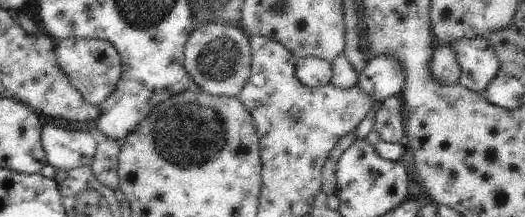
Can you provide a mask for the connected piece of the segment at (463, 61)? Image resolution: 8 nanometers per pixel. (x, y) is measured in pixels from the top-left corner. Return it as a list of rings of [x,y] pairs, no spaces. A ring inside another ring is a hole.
[[[483,37],[460,39],[451,45],[458,57],[461,76],[458,83],[476,93],[482,93],[501,74],[498,56],[491,43]]]

